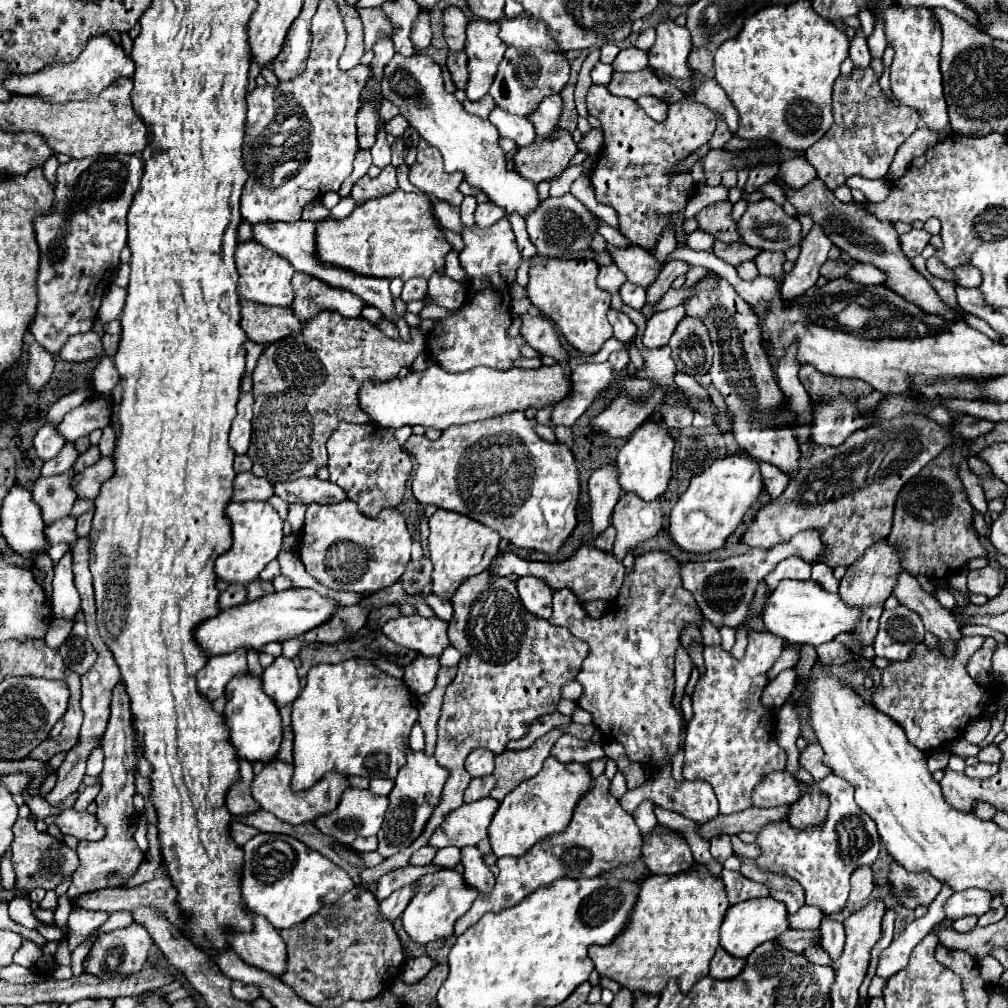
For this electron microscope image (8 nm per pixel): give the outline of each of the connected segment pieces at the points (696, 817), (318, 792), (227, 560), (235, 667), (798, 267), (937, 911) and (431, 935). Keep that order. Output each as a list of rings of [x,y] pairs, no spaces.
[[[672,764],[660,766],[660,770],[654,770],[652,778],[646,784],[642,784],[640,788],[636,788],[636,790],[628,790],[620,798],[620,804],[622,804],[622,808],[626,812],[634,812],[636,806],[646,799],[652,800],[656,805],[667,810],[678,812],[678,814],[694,820],[696,824],[704,824],[704,822],[708,822],[708,820],[718,816],[718,806],[716,806],[716,796],[712,794],[712,786],[708,786],[708,782],[700,782],[700,780],[676,782],[672,778]]]
[[[272,760],[268,762],[262,772],[258,776],[254,776],[254,784],[252,784],[252,796],[254,800],[262,806],[262,810],[272,812],[274,816],[278,816],[284,822],[290,824],[304,824],[304,822],[314,822],[316,818],[330,814],[332,810],[336,810],[338,802],[340,802],[340,794],[350,788],[348,776],[344,774],[326,774],[320,782],[316,782],[316,786],[308,788],[306,792],[294,792],[290,788],[290,780],[294,774],[294,766],[286,764],[282,760]]]
[[[230,502],[226,516],[232,524],[232,548],[216,560],[216,576],[228,584],[250,584],[258,578],[268,562],[272,562],[282,548],[282,518],[268,502]]]
[[[236,650],[236,654],[220,654],[220,658],[210,658],[208,664],[198,672],[198,688],[200,692],[216,700],[224,694],[226,684],[248,672],[246,650]]]
[[[812,226],[812,230],[806,234],[802,242],[802,252],[800,258],[796,260],[794,268],[784,276],[782,280],[782,294],[786,300],[792,300],[806,292],[810,286],[818,282],[818,268],[828,260],[828,250],[832,248],[832,242],[820,230],[820,226]]]
[[[942,884],[942,886],[944,888],[936,896],[936,900],[930,904],[928,914],[924,918],[916,919],[912,924],[908,924],[908,928],[898,938],[894,938],[892,944],[880,954],[876,976],[890,978],[898,970],[902,970],[908,964],[908,958],[910,958],[914,946],[932,930],[932,926],[936,926],[936,924],[940,924],[944,920],[942,906],[944,906],[948,894],[952,894],[952,888],[948,884]]]
[[[440,870],[436,874],[426,874],[418,880],[416,896],[410,900],[408,908],[402,914],[404,930],[418,944],[450,938],[456,920],[470,910],[476,896],[478,896],[478,890],[468,886],[456,870]]]

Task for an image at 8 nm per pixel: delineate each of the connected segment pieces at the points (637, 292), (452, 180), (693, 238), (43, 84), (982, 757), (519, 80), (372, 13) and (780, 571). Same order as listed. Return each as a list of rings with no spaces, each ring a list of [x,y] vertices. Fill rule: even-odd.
[[[626,282],[622,286],[620,296],[622,296],[624,304],[630,306],[630,308],[634,308],[634,310],[640,310],[646,304],[646,290],[640,288],[640,286],[636,286],[636,284],[630,284],[630,282]]]
[[[420,138],[418,158],[410,166],[410,182],[418,190],[436,196],[438,200],[444,200],[452,206],[460,206],[464,200],[462,192],[458,190],[458,184],[462,182],[462,174],[460,172],[448,174],[446,170],[426,170],[426,148],[428,148],[428,142]]]
[[[696,230],[696,232],[688,234],[688,240],[686,240],[686,246],[692,248],[692,250],[712,252],[712,244],[714,244],[714,238],[710,234],[704,234],[702,230]]]
[[[96,36],[88,40],[86,50],[68,64],[48,64],[36,74],[30,76],[10,76],[6,80],[6,90],[22,96],[40,96],[48,98],[48,102],[68,102],[68,100],[84,100],[88,96],[96,96],[106,86],[110,86],[120,76],[130,78],[134,72],[134,62],[124,52],[120,44],[116,44],[110,36]]]
[[[988,744],[978,754],[980,762],[1000,762],[1000,758],[1002,758],[1002,754],[1000,754],[1000,748],[996,744]]]
[[[512,46],[504,54],[504,62],[500,62],[500,70],[490,88],[490,96],[496,106],[504,108],[516,116],[528,116],[538,108],[538,104],[550,96],[558,94],[570,76],[570,64],[564,54],[552,54],[548,50],[512,50]]]
[[[362,8],[360,20],[364,24],[364,48],[372,50],[376,40],[380,36],[392,36],[392,22],[388,22],[388,16],[382,8]]]
[[[786,558],[782,560],[768,576],[766,576],[766,584],[768,584],[768,592],[772,592],[776,588],[776,582],[780,580],[810,580],[810,564],[804,562],[802,558]]]

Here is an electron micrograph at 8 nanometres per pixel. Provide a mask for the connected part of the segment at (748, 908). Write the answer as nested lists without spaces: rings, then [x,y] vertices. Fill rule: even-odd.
[[[770,896],[746,900],[740,904],[732,904],[728,908],[726,918],[722,920],[722,926],[720,926],[720,946],[736,958],[746,958],[756,946],[778,938],[786,930],[788,930],[788,912],[782,902],[778,902]]]

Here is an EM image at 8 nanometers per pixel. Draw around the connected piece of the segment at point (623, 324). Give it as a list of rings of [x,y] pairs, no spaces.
[[[610,308],[608,310],[608,322],[612,324],[614,328],[614,338],[620,340],[620,342],[630,342],[636,334],[636,324],[620,310],[614,310]]]

